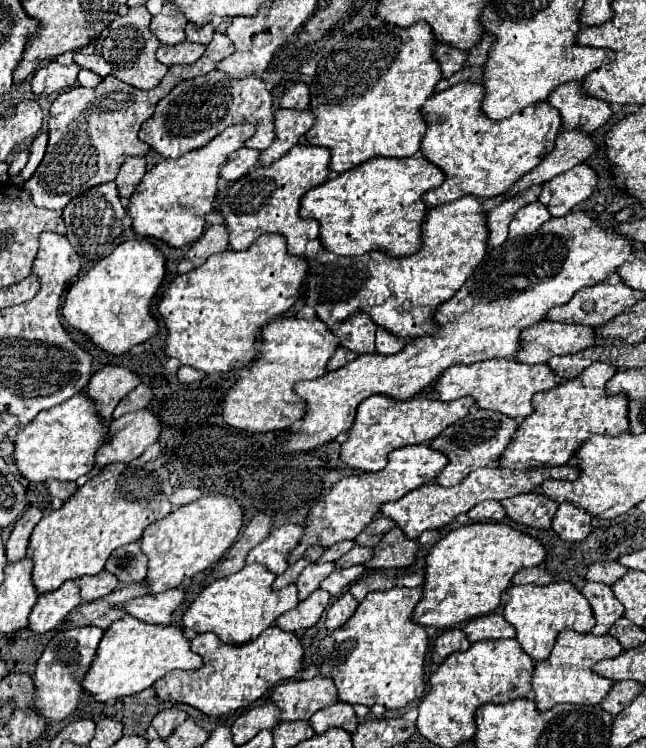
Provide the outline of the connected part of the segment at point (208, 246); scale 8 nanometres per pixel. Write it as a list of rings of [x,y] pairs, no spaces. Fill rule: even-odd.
[[[210,225],[198,241],[192,243],[192,247],[184,253],[184,259],[188,259],[194,267],[200,267],[210,255],[222,253],[228,249],[228,233],[224,225]]]

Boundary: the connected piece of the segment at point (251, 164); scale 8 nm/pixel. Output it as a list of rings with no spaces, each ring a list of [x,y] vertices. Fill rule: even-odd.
[[[242,147],[242,149],[234,151],[228,157],[226,165],[222,165],[222,177],[220,179],[226,179],[226,181],[240,179],[242,175],[246,175],[248,171],[252,171],[256,167],[258,155],[260,155],[260,151],[248,149],[248,147]]]

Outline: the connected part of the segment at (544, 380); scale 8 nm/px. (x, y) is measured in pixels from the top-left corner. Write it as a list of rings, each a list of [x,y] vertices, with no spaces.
[[[488,359],[474,365],[448,367],[442,373],[442,377],[436,381],[434,391],[438,393],[440,401],[454,401],[464,395],[470,395],[476,399],[476,405],[480,409],[498,411],[502,415],[520,421],[532,413],[534,393],[554,387],[558,387],[556,375],[546,365],[524,365],[524,363],[516,363],[514,359]]]

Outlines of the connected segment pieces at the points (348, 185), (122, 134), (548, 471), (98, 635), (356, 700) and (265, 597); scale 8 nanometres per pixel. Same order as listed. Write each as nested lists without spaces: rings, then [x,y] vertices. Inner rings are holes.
[[[412,155],[410,159],[374,157],[374,159],[370,159],[370,161],[354,167],[354,169],[344,171],[342,175],[330,177],[330,179],[324,181],[322,185],[306,191],[304,197],[302,197],[302,201],[300,201],[300,217],[304,217],[304,219],[316,219],[316,221],[318,221],[318,225],[320,225],[320,237],[318,237],[318,239],[320,239],[322,247],[324,247],[326,251],[330,251],[330,253],[336,253],[336,255],[364,255],[364,253],[368,253],[368,251],[382,251],[382,253],[386,253],[388,257],[414,255],[414,253],[420,249],[420,243],[422,243],[422,241],[420,241],[420,225],[422,225],[422,221],[424,221],[424,217],[426,217],[426,205],[422,203],[422,195],[424,195],[428,189],[434,189],[434,187],[442,185],[442,181],[444,181],[444,173],[442,173],[436,165],[432,165],[430,161],[426,161],[422,155]]]
[[[214,33],[214,39],[206,47],[206,53],[200,61],[194,65],[170,67],[156,89],[140,91],[110,75],[94,89],[72,87],[70,91],[60,93],[50,107],[50,139],[46,155],[36,173],[24,183],[24,189],[30,191],[34,205],[44,209],[64,209],[78,193],[114,181],[126,157],[144,157],[150,151],[148,145],[138,141],[138,131],[140,125],[154,113],[156,103],[166,97],[180,81],[206,75],[216,69],[218,61],[230,57],[230,53],[234,53],[230,39],[222,33]]]
[[[560,465],[560,467],[540,467],[540,469],[526,469],[526,471],[512,471],[512,469],[500,469],[500,467],[482,467],[478,471],[468,473],[458,485],[454,487],[442,487],[436,483],[424,485],[414,489],[412,493],[404,495],[402,499],[394,501],[394,503],[386,503],[380,507],[380,515],[396,521],[396,525],[402,529],[402,533],[410,539],[416,539],[418,535],[422,535],[428,529],[438,529],[444,527],[448,523],[452,523],[456,519],[456,515],[470,511],[470,507],[474,507],[476,503],[484,501],[484,499],[494,499],[494,501],[502,501],[506,497],[514,497],[520,493],[528,493],[532,489],[536,489],[542,481],[546,479],[564,479],[564,481],[574,481],[578,479],[578,469],[572,465]]]
[[[78,627],[78,629],[68,629],[68,631],[58,631],[54,639],[48,643],[44,649],[42,657],[36,663],[36,705],[40,715],[44,715],[48,721],[62,721],[68,715],[72,715],[80,703],[82,697],[82,687],[80,679],[88,671],[96,647],[102,639],[102,629],[98,627]]]
[[[394,587],[390,591],[382,593],[370,593],[358,609],[354,611],[354,617],[342,625],[342,629],[336,629],[328,637],[324,637],[318,645],[318,655],[316,655],[316,669],[320,671],[322,677],[332,677],[336,689],[338,689],[338,701],[350,703],[350,705],[384,705],[386,709],[400,709],[406,703],[420,699],[426,691],[426,681],[424,681],[424,655],[428,651],[428,635],[426,627],[412,623],[412,611],[416,603],[422,597],[422,587]]]
[[[258,563],[246,565],[238,573],[218,579],[198,593],[192,605],[184,611],[182,625],[192,627],[196,633],[214,633],[224,643],[248,643],[256,639],[258,633],[268,629],[276,621],[276,617],[298,605],[296,585],[288,585],[280,591],[274,591],[274,579],[276,577],[272,573],[266,573],[266,569],[262,569],[262,565]]]

